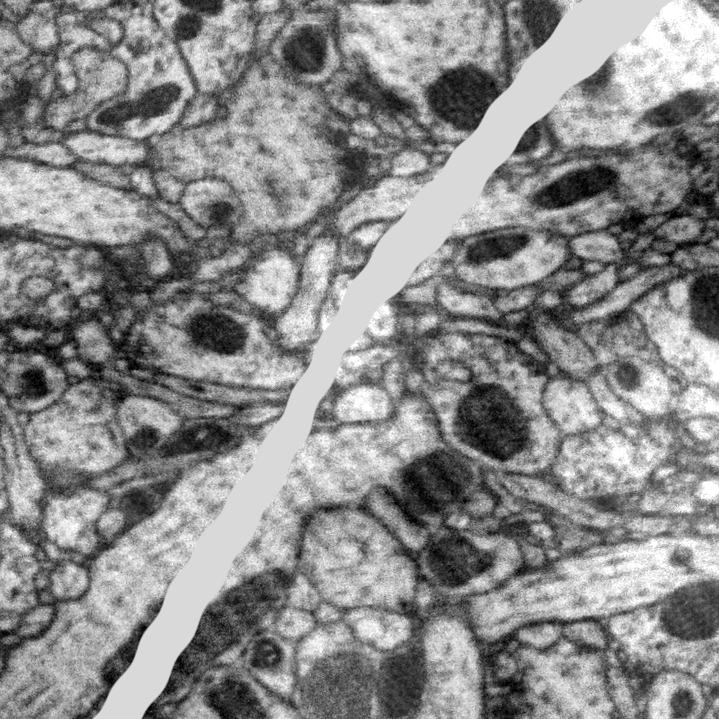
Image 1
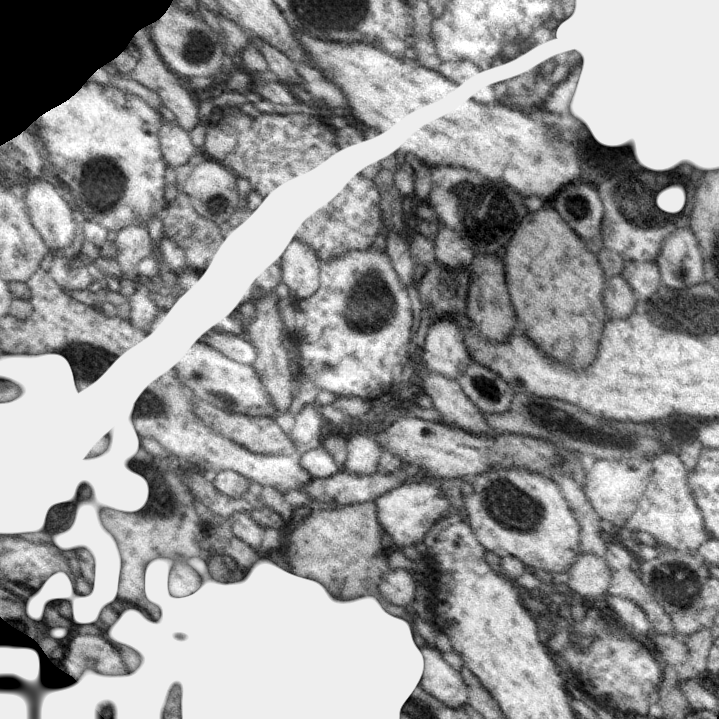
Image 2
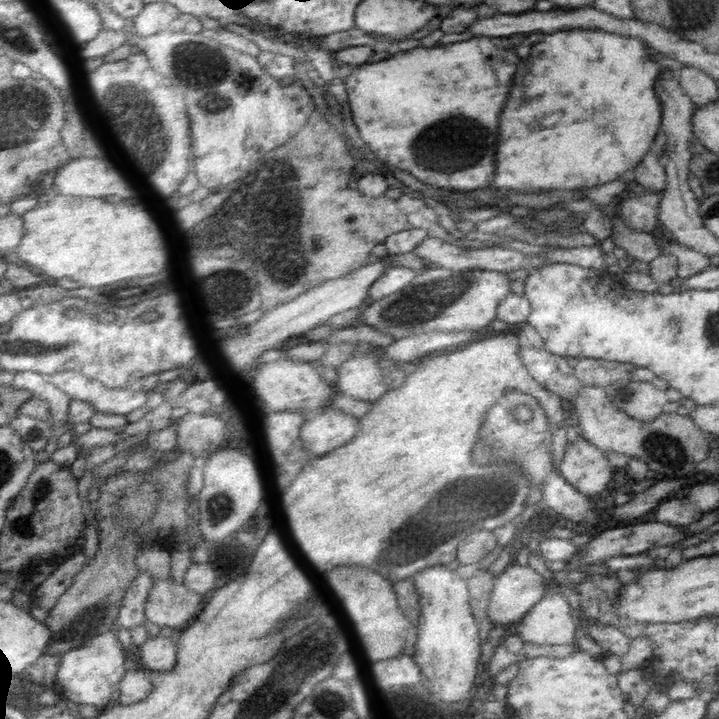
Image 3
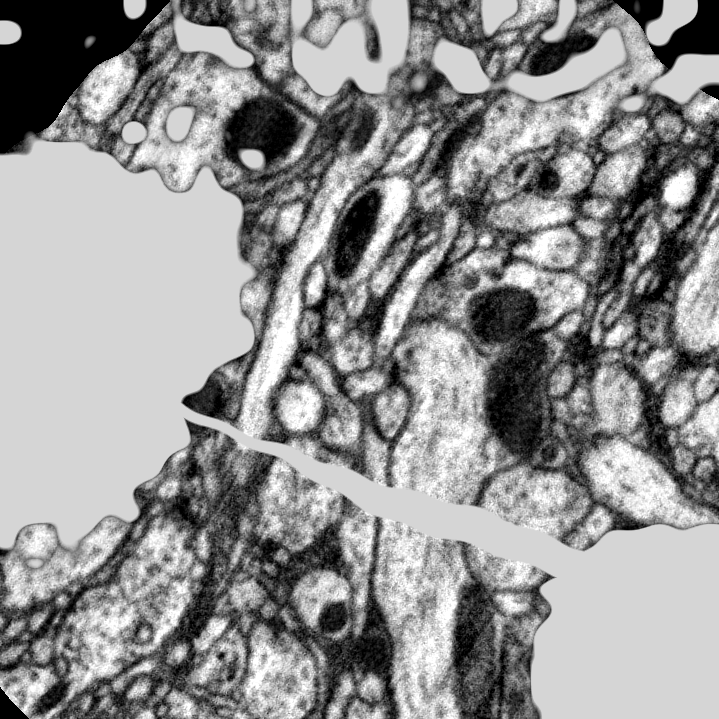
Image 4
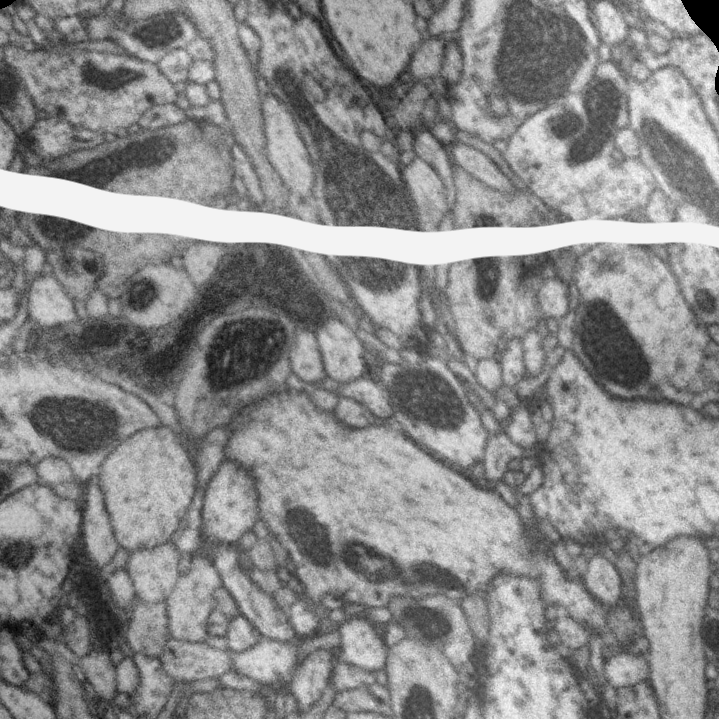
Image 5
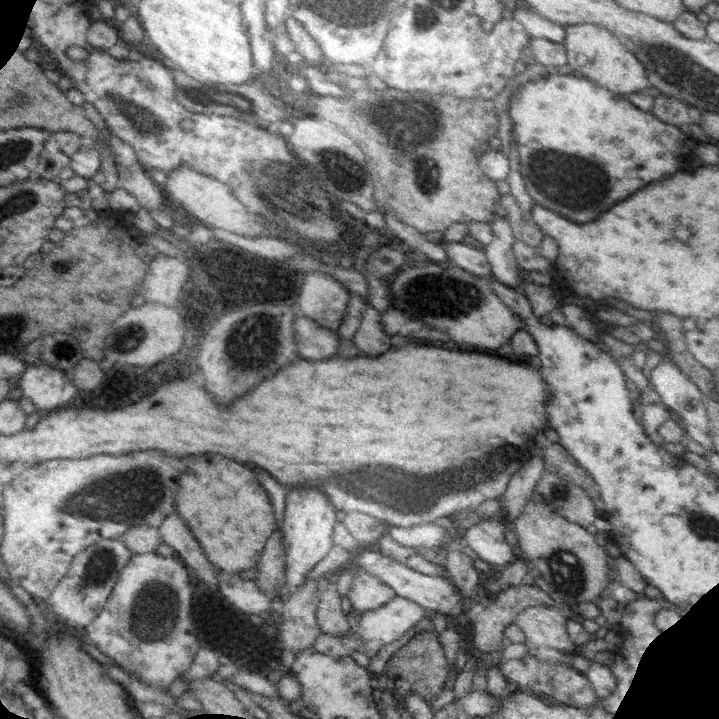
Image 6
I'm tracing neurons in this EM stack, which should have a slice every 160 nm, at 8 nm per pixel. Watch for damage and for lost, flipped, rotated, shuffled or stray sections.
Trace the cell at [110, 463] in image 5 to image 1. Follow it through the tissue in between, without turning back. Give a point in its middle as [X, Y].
[356, 563]

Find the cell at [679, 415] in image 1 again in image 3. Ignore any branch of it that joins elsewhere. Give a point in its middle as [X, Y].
[714, 421]

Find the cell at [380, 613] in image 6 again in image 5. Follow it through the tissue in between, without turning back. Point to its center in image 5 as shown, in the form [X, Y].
[268, 663]

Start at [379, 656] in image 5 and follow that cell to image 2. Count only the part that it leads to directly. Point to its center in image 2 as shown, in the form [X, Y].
[300, 271]

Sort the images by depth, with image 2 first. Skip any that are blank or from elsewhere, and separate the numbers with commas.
2, 1, 4, 3, 6, 5

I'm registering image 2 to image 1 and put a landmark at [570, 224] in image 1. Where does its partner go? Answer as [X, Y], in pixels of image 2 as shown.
[175, 377]

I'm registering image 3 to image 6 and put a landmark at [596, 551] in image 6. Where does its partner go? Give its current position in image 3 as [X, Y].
[683, 422]

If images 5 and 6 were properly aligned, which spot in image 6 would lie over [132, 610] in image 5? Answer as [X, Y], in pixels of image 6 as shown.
[271, 630]

